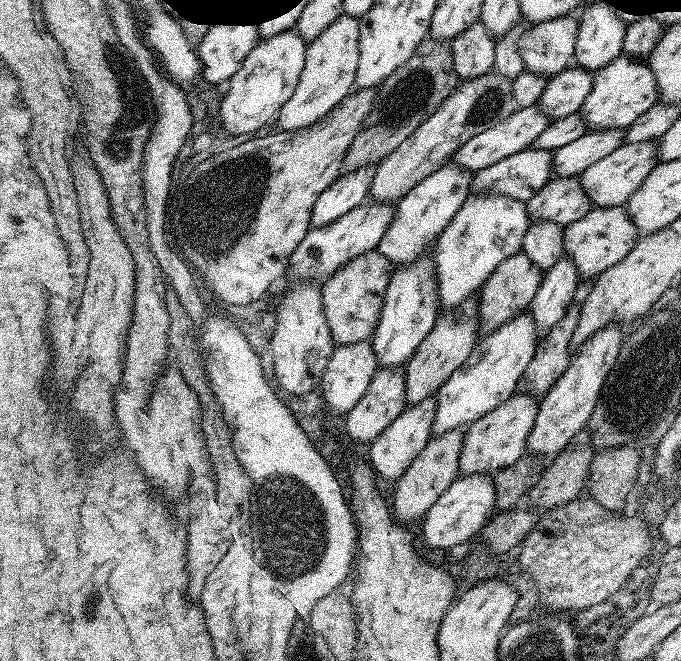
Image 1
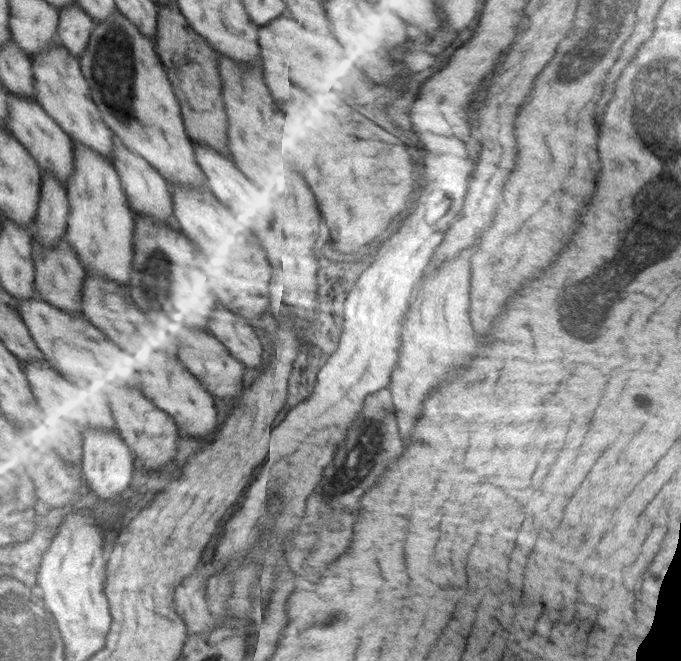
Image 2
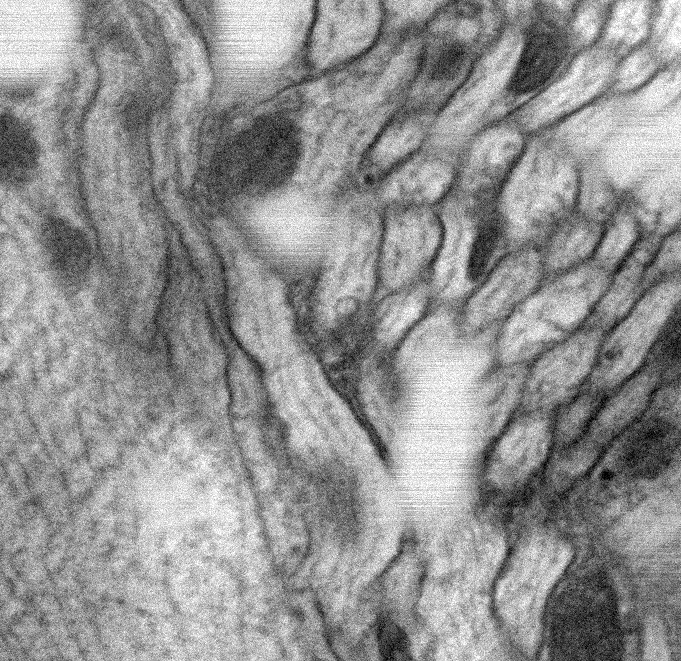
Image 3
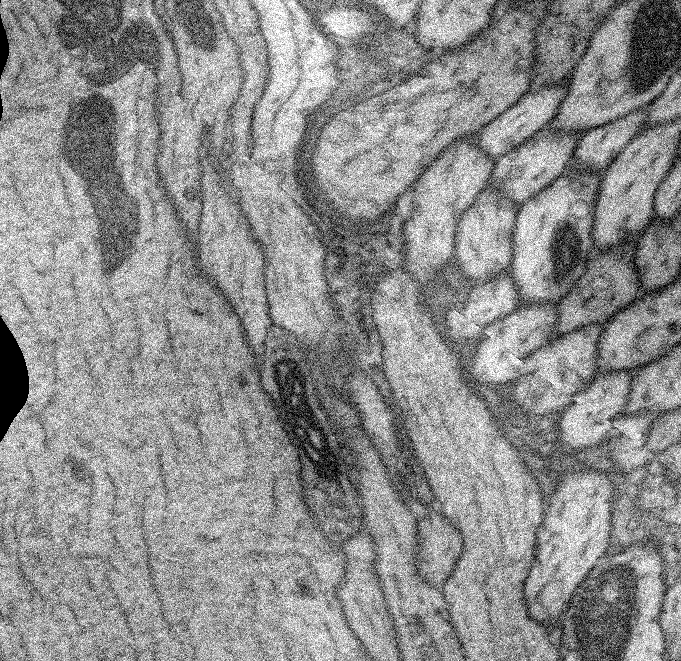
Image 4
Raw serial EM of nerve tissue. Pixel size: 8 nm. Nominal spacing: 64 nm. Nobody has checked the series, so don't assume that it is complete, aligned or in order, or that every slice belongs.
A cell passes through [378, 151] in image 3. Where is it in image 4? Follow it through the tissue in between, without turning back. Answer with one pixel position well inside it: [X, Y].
[532, 111]

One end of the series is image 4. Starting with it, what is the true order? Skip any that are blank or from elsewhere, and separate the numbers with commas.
4, 2, 3, 1

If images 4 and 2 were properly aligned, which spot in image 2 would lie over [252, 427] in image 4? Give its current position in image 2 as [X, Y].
[411, 479]

